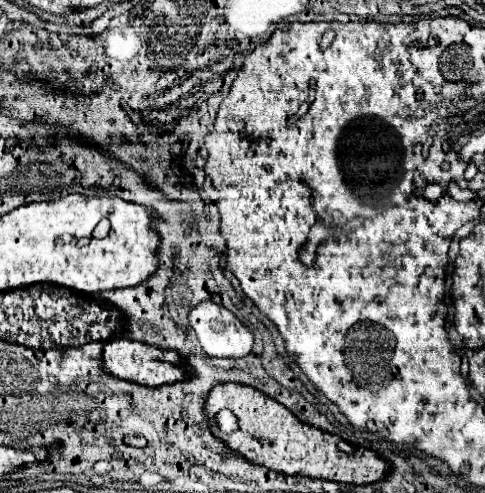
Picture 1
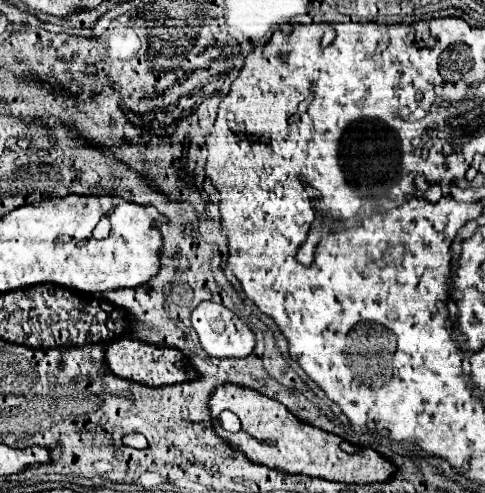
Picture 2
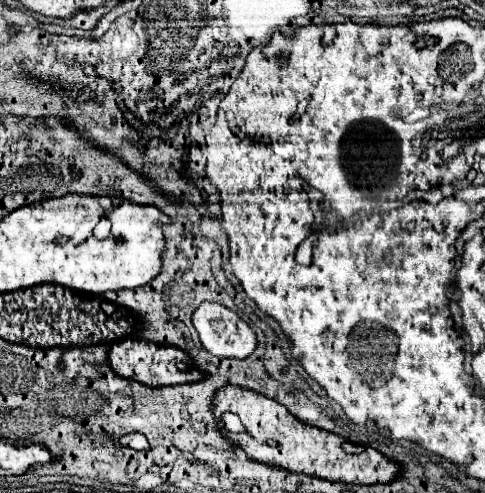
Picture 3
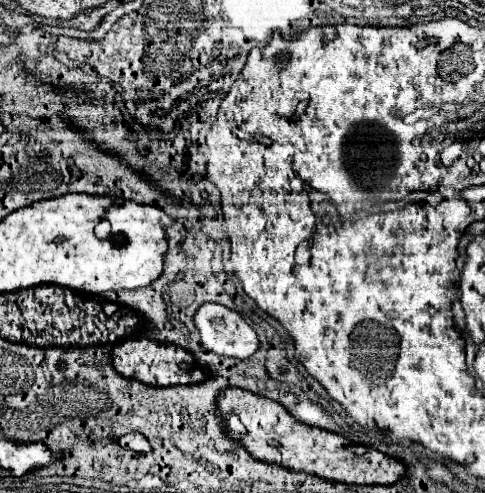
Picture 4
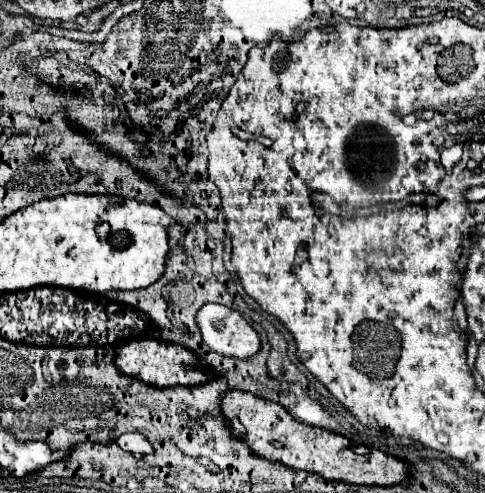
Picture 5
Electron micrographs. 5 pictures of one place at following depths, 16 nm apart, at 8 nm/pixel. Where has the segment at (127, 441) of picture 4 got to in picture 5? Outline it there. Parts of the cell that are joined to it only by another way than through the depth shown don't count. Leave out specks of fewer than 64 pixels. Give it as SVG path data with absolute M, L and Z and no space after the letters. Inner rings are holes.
M134 432L134 434L122 434L122 436L118 436L118 438L112 440L112 442L116 442L122 450L130 452L136 460L140 460L140 458L146 456L146 454L154 454L154 448L152 448L150 442L146 440L146 436L138 434L138 432Z

